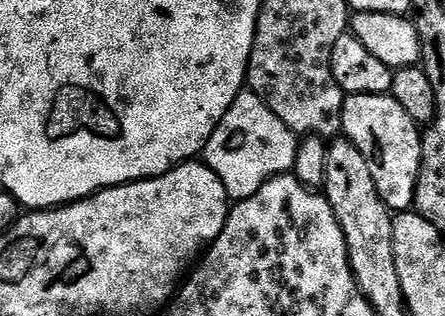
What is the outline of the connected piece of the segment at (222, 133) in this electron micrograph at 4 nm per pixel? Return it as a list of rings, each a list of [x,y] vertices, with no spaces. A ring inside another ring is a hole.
[[[244,91],[233,99],[233,107],[225,111],[225,119],[217,123],[209,143],[203,148],[202,160],[221,179],[228,198],[232,202],[249,199],[270,177],[281,177],[290,174],[297,159],[297,135],[257,94]]]

